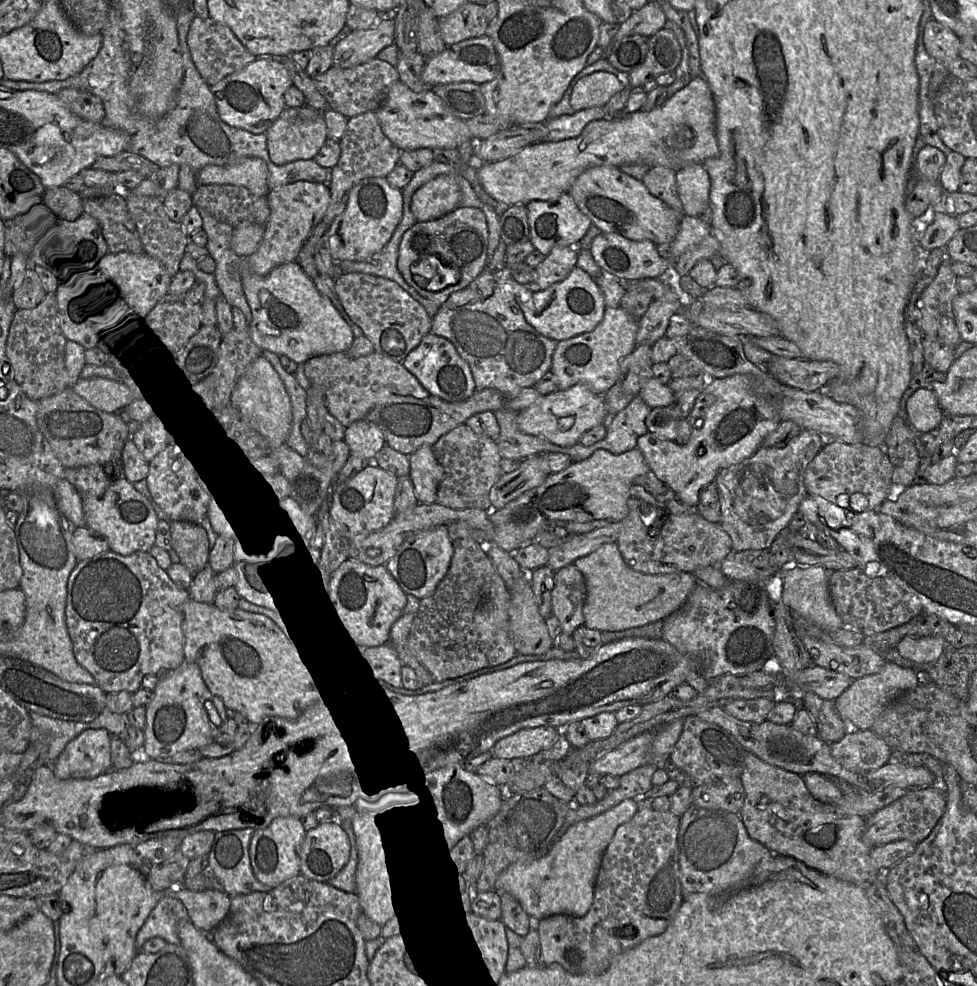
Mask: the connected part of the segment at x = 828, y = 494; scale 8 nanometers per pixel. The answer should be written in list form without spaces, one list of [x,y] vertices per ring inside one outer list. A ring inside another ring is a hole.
[[[828,441],[805,470],[804,485],[808,496],[820,496],[828,502],[854,512],[877,511],[893,484],[893,465],[880,446],[850,445]]]

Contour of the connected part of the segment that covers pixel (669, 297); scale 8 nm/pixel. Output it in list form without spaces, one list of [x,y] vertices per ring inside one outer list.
[[[674,266],[665,273],[668,276],[668,285],[672,291],[663,298],[653,299],[643,317],[638,321],[636,346],[647,344],[653,346],[665,336],[670,317],[681,310],[679,276]]]

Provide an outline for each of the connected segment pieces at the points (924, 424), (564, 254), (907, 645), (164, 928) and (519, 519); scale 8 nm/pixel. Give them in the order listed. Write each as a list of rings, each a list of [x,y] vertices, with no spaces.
[[[919,388],[906,402],[908,422],[918,433],[935,429],[944,412],[939,406],[935,393],[930,388]]]
[[[557,246],[535,269],[532,291],[545,290],[551,285],[566,279],[576,267],[578,250],[570,246]]]
[[[905,636],[897,645],[900,655],[917,667],[927,667],[942,656],[946,642],[939,636],[911,637]]]
[[[164,895],[151,910],[136,935],[137,950],[142,951],[144,943],[156,936],[163,938],[167,943],[179,944],[178,924],[186,921],[191,920],[182,901],[171,895]]]
[[[638,448],[614,455],[599,449],[585,460],[573,462],[566,469],[550,474],[544,482],[504,508],[488,514],[494,525],[492,542],[508,553],[535,542],[538,533],[556,525],[554,521],[585,523],[607,520],[610,523],[622,521],[629,512],[630,488],[633,480],[649,471],[649,467]]]

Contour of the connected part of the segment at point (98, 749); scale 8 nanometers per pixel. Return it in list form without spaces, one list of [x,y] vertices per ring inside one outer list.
[[[104,728],[85,729],[70,742],[53,763],[59,779],[91,779],[112,769],[111,737]]]

